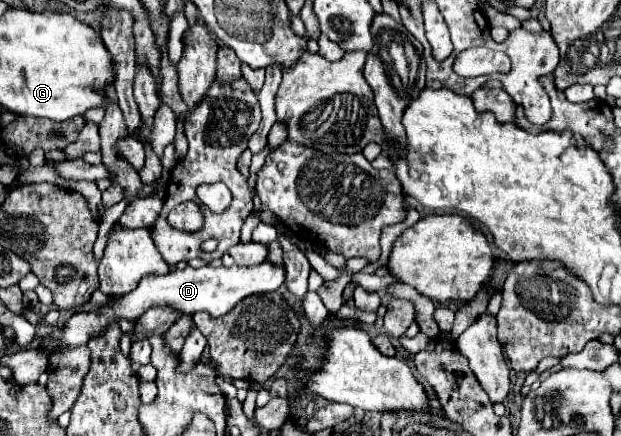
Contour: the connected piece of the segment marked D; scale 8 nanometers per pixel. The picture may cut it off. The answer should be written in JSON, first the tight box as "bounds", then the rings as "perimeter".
{"bounds":[38,262,284,358],"perimeter":[[[262,262],[252,268],[242,268],[242,266],[204,266],[204,268],[176,268],[170,270],[164,276],[144,276],[140,284],[126,296],[110,296],[108,304],[102,304],[96,310],[88,312],[74,312],[58,330],[60,338],[54,338],[48,334],[40,344],[38,350],[44,352],[48,358],[50,354],[58,352],[58,348],[78,348],[86,346],[92,338],[98,338],[110,324],[116,324],[120,320],[126,320],[134,324],[142,312],[154,306],[168,306],[174,308],[180,314],[196,314],[196,312],[208,312],[210,316],[224,316],[230,312],[242,298],[250,294],[262,294],[262,292],[274,292],[282,282],[284,282],[284,268],[272,266],[270,262]]]}

